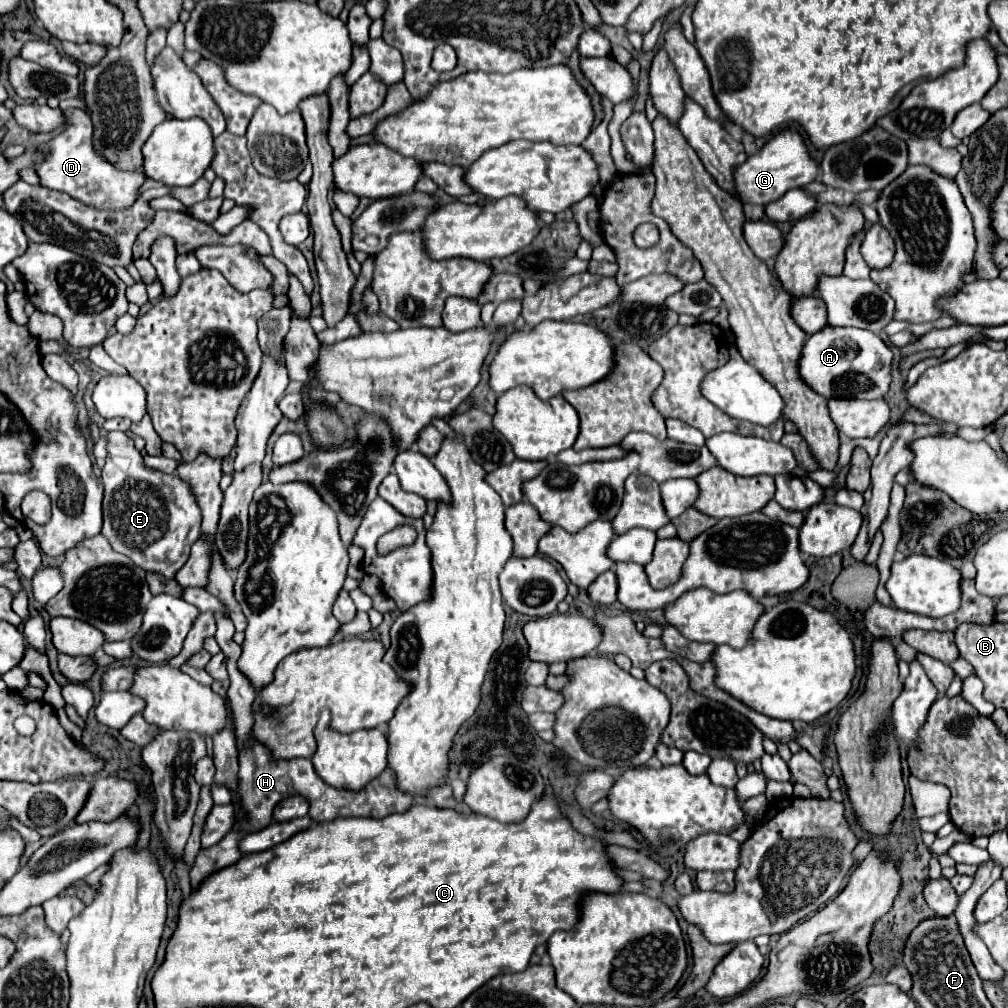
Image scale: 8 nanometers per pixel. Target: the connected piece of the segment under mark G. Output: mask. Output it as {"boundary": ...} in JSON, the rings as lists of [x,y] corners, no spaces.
{"boundary":[[[781,130],[777,132],[757,154],[749,156],[745,164],[741,164],[735,172],[735,184],[739,188],[739,198],[749,204],[767,206],[779,200],[787,190],[803,188],[809,182],[815,182],[819,172],[819,164],[809,154],[809,148],[797,130]]]}

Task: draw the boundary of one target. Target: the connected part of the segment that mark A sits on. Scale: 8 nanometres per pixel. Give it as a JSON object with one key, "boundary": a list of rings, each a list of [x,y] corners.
{"boundary":[[[827,326],[819,332],[815,332],[813,336],[807,338],[807,342],[803,344],[801,356],[799,356],[799,374],[801,380],[817,394],[821,394],[823,398],[857,398],[857,400],[875,400],[875,398],[883,398],[889,390],[889,382],[891,382],[891,358],[893,352],[889,350],[889,346],[873,332],[869,330],[861,330],[861,328],[835,328],[835,326]]]}

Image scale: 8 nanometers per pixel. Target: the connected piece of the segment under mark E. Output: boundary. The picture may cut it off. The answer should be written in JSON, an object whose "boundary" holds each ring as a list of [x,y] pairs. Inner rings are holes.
{"boundary":[[[107,432],[107,458],[101,474],[105,486],[103,496],[103,536],[115,552],[129,556],[147,572],[173,578],[187,562],[193,542],[199,538],[201,512],[189,486],[177,476],[155,472],[143,464],[141,452],[123,432]],[[197,526],[197,530],[195,530]]]}

